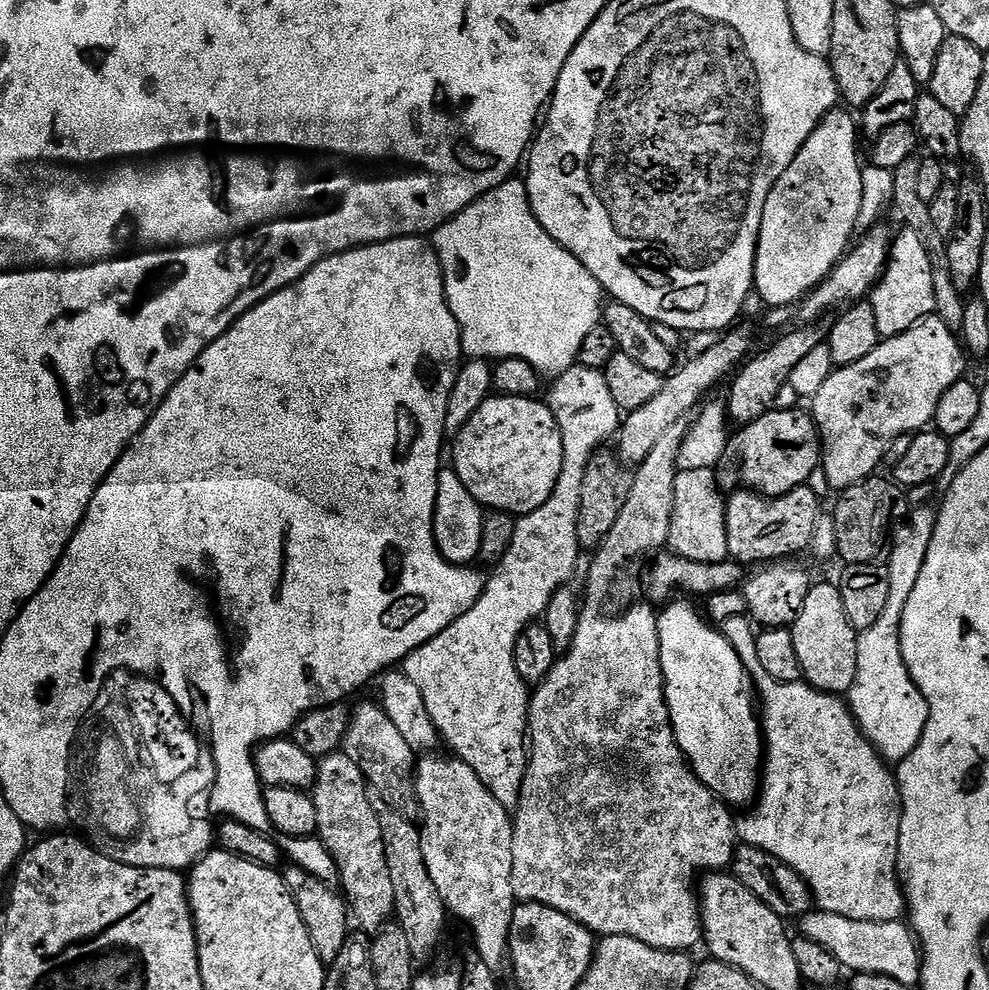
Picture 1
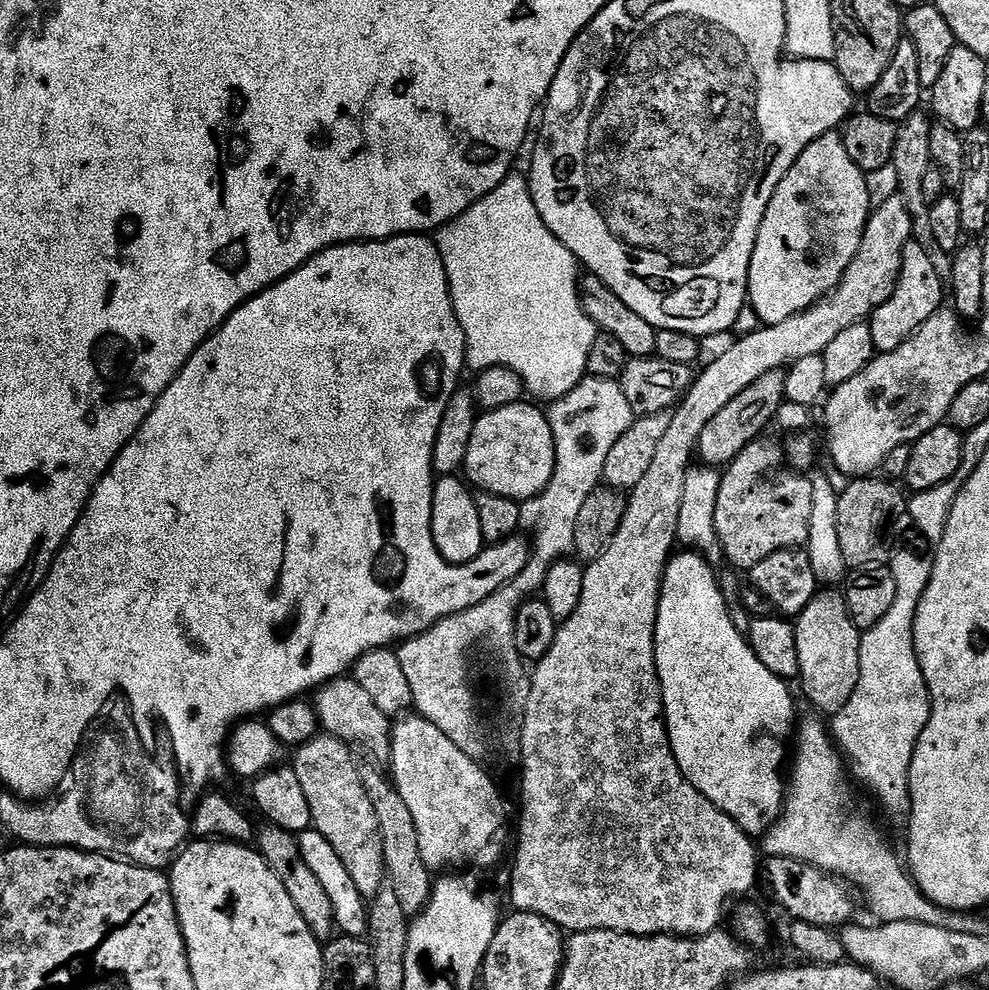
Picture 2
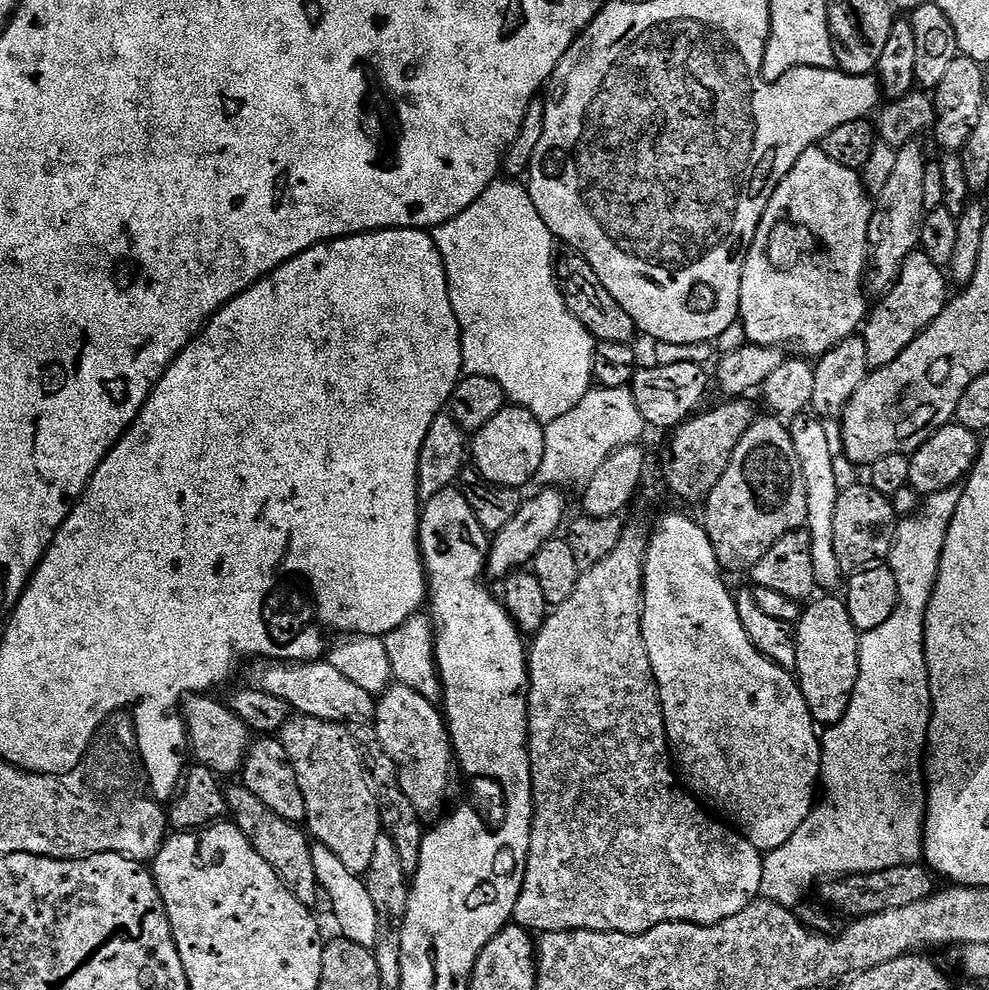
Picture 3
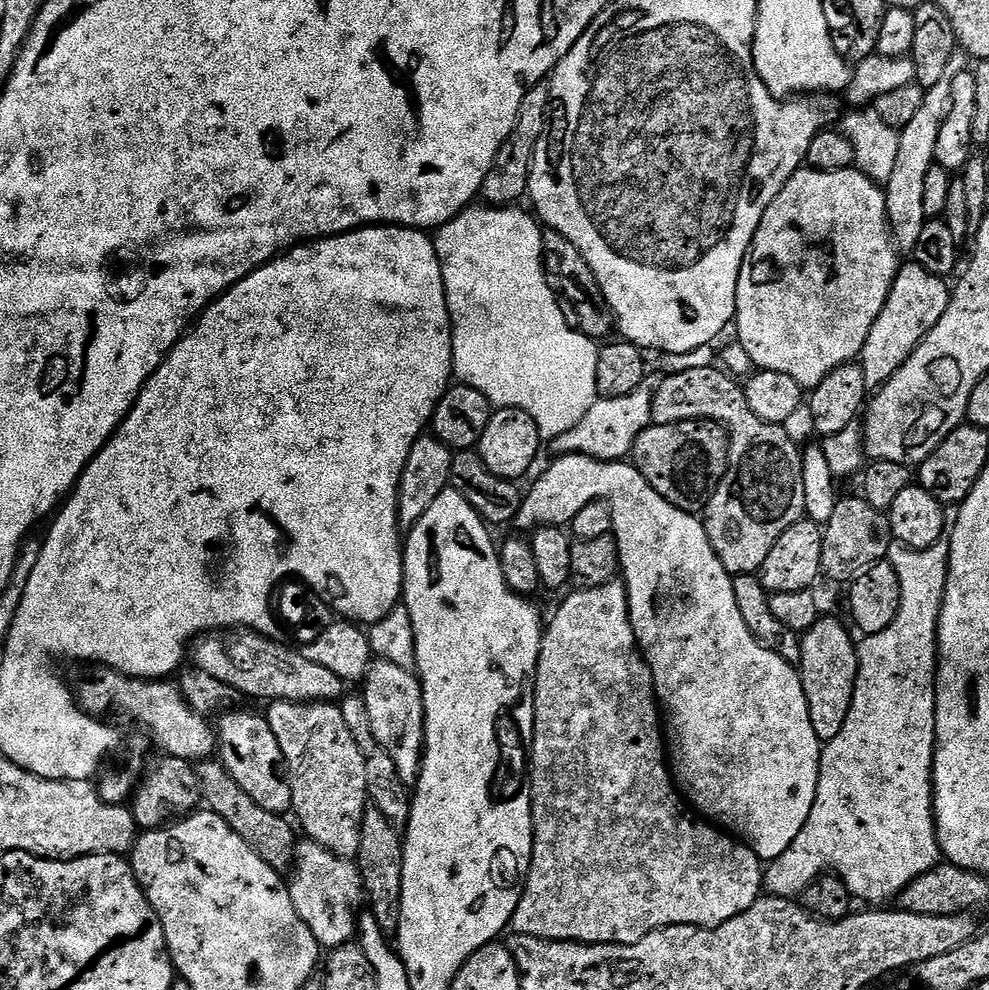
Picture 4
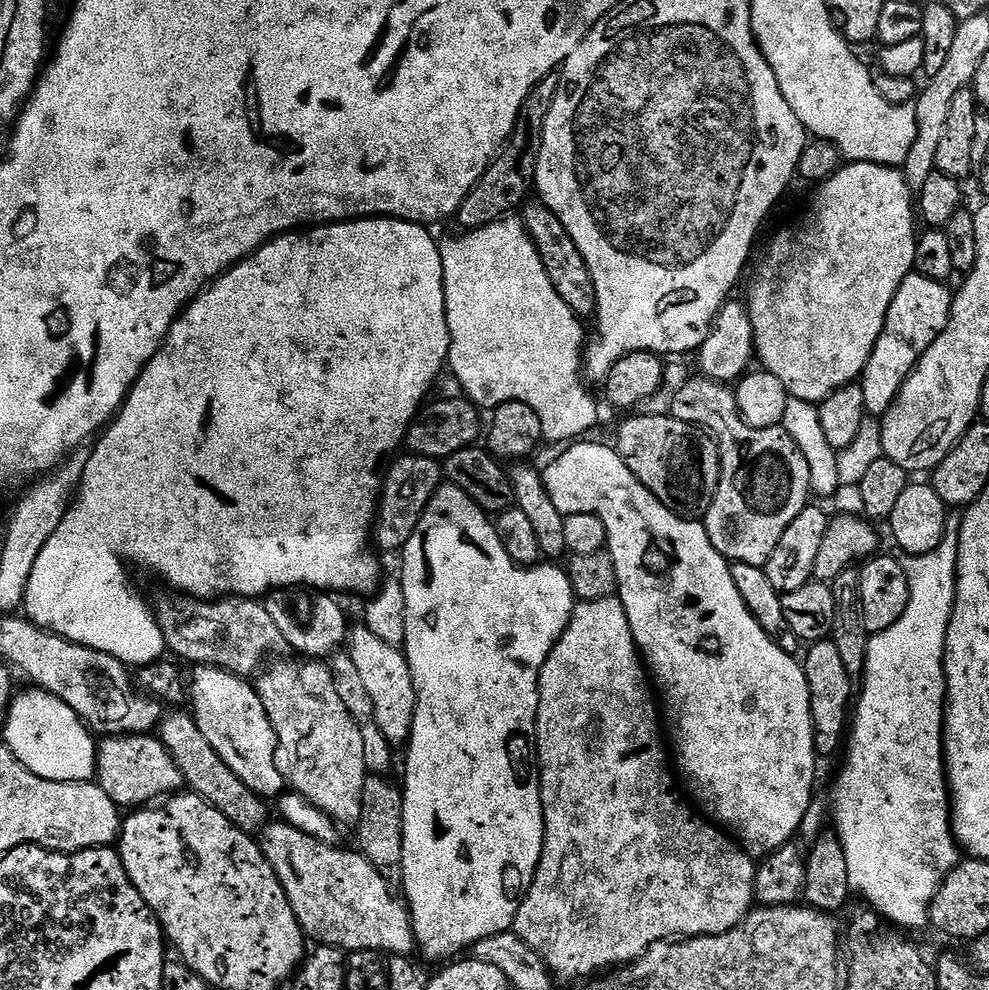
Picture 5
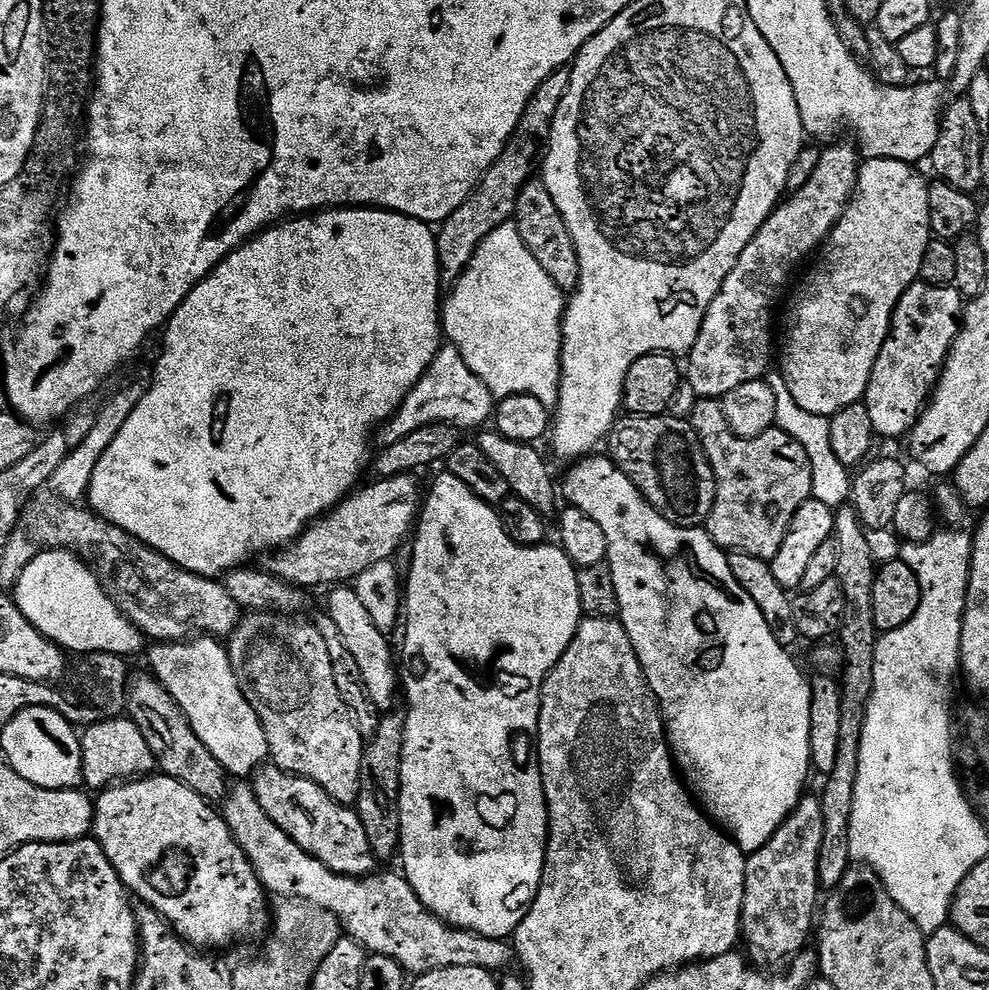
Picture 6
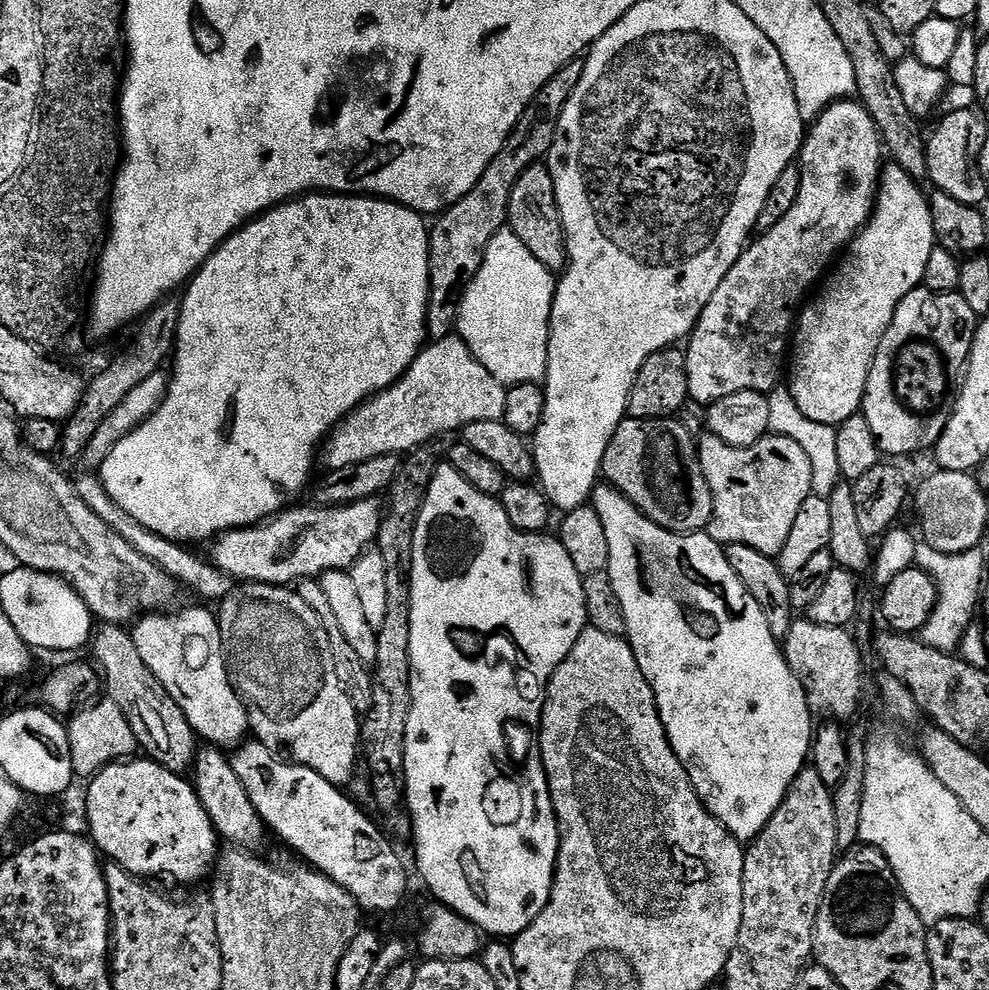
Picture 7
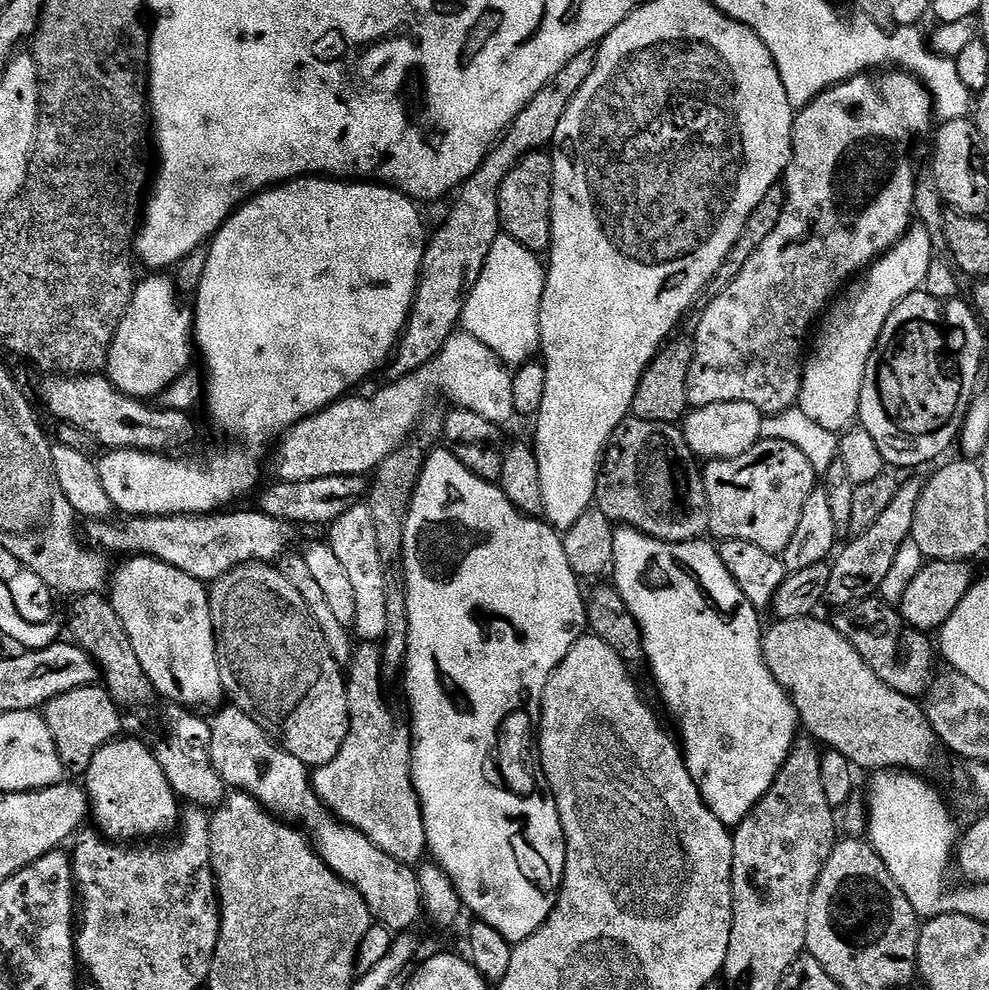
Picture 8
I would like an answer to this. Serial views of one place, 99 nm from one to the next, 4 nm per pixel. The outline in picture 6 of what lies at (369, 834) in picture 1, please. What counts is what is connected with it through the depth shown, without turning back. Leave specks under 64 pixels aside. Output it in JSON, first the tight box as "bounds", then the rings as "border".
{"bounds":[226,610,365,805],"border":[[[252,610],[237,624],[232,635],[227,637],[226,647],[232,660],[232,669],[240,683],[242,694],[258,714],[266,730],[268,755],[275,767],[284,772],[293,772],[313,780],[330,798],[340,804],[355,805],[360,793],[362,758],[365,741],[358,734],[356,723],[350,718],[334,683],[334,666],[330,666],[330,654],[326,642],[316,629],[304,618],[293,618],[288,614],[277,614],[271,610]]]}

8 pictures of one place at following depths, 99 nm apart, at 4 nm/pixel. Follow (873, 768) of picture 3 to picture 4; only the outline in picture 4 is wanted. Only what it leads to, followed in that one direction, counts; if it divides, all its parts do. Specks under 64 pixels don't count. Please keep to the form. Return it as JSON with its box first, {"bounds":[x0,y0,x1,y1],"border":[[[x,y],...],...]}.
{"bounds":[762,538,950,906],"border":[[[943,538],[934,542],[928,549],[908,548],[907,545],[893,542],[886,557],[887,563],[894,566],[894,574],[898,574],[898,582],[902,586],[902,602],[898,606],[898,614],[886,630],[873,636],[864,636],[859,641],[858,651],[860,665],[858,678],[854,686],[854,698],[850,702],[850,710],[846,714],[846,723],[842,726],[842,734],[838,738],[827,741],[820,754],[820,773],[818,774],[818,790],[814,798],[814,806],[810,810],[810,818],[806,818],[806,826],[802,826],[798,838],[790,842],[790,850],[778,859],[771,861],[763,869],[762,884],[769,896],[783,896],[785,898],[799,898],[810,886],[810,882],[819,876],[832,873],[841,876],[846,886],[852,891],[857,901],[865,900],[868,906],[884,906],[887,900],[895,901],[910,882],[914,882],[922,874],[941,863],[942,853],[940,843],[936,837],[936,814],[932,810],[932,759],[936,753],[936,635],[938,634],[938,618],[944,605],[946,594],[946,578],[948,577],[948,563],[950,562],[950,542]]]}

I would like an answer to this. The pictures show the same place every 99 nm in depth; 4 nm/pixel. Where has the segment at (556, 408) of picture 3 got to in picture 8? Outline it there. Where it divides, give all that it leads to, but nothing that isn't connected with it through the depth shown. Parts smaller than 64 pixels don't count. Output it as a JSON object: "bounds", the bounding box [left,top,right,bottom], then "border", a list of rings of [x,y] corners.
{"bounds":[463,234,545,366],"border":[[[501,234],[490,254],[476,285],[464,302],[463,331],[478,342],[486,342],[499,358],[509,366],[527,364],[540,347],[540,303],[544,293],[545,265],[537,253],[526,250],[514,238]]]}

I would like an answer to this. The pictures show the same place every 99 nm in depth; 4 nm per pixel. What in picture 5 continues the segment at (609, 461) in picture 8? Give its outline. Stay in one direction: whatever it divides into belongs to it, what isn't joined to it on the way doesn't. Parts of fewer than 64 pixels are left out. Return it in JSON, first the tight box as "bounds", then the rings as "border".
{"bounds":[614,414,720,521],"border":[[[632,414],[628,421],[616,432],[614,447],[616,452],[630,466],[630,474],[662,502],[674,514],[683,516],[685,520],[699,521],[714,502],[714,494],[720,485],[720,445],[705,429],[698,428],[694,424],[687,424],[673,416],[646,416]]]}

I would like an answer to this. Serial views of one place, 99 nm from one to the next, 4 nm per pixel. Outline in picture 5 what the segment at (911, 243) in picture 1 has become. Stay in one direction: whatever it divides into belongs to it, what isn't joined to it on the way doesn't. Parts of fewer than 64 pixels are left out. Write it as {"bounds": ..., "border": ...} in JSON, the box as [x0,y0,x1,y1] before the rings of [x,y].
{"bounds":[858,274,953,417],"border":[[[919,274],[905,275],[890,302],[890,310],[884,319],[882,334],[864,367],[864,375],[858,383],[866,398],[869,416],[883,417],[896,400],[904,383],[920,364],[920,359],[930,346],[946,330],[952,313],[953,293],[948,293],[947,283],[931,280]]]}

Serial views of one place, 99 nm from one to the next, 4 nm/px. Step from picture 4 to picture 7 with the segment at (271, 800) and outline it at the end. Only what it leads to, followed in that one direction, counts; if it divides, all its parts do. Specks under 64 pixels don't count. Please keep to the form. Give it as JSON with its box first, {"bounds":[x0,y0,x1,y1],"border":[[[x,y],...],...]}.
{"bounds":[131,608,249,750],"border":[[[184,608],[181,612],[171,614],[145,614],[135,621],[131,629],[134,646],[138,646],[138,654],[142,654],[142,662],[150,666],[150,674],[166,686],[166,694],[178,702],[182,714],[196,731],[197,737],[209,745],[221,750],[232,750],[249,735],[248,711],[234,690],[228,677],[228,667],[224,661],[224,643],[220,641],[220,622],[204,608]]]}

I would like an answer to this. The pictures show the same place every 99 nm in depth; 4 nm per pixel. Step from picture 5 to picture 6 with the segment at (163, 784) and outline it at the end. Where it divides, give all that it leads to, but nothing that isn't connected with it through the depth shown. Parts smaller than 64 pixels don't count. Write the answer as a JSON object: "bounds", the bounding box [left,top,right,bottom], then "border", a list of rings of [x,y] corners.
{"bounds":[80,718,158,790],"border":[[[113,718],[104,720],[101,724],[90,724],[83,729],[80,736],[80,749],[82,750],[82,784],[85,789],[103,790],[121,780],[127,782],[133,778],[143,778],[157,771],[158,765],[150,746],[146,746],[146,738],[142,738],[142,730],[131,718]]]}

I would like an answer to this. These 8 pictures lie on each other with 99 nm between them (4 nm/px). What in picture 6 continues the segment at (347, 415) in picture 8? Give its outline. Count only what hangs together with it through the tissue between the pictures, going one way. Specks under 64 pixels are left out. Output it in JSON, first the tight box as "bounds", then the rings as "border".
{"bounds":[378,346,494,446],"border":[[[451,346],[441,347],[440,353],[430,362],[426,374],[416,383],[414,390],[404,399],[404,405],[385,420],[378,432],[381,445],[387,446],[406,438],[406,434],[414,434],[414,430],[422,430],[431,424],[451,424],[457,430],[464,428],[479,429],[493,419],[494,398],[490,390],[486,390],[486,382],[478,378],[466,366],[462,354]]]}

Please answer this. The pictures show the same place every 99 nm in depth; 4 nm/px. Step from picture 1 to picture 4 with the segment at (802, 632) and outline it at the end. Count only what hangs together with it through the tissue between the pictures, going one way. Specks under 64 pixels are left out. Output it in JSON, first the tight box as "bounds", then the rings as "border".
{"bounds":[800,614,858,742],"border":[[[828,614],[821,615],[820,620],[814,622],[808,632],[803,633],[800,642],[800,681],[810,710],[810,722],[814,722],[814,734],[818,734],[822,742],[833,740],[838,738],[838,734],[842,734],[842,726],[846,723],[846,714],[850,710],[858,678],[858,644],[855,639],[852,641],[853,633],[849,625],[845,624]]]}

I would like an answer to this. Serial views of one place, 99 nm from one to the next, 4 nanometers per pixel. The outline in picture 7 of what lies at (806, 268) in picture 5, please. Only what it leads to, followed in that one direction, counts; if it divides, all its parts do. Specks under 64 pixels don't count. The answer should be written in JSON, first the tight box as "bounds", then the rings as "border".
{"bounds":[786,162,926,426],"border":[[[895,162],[889,163],[883,169],[876,193],[876,206],[872,210],[872,215],[868,217],[867,224],[856,235],[846,255],[839,261],[840,269],[838,264],[835,271],[831,273],[832,281],[830,276],[827,283],[823,285],[825,288],[820,300],[813,299],[799,313],[798,323],[794,329],[794,347],[790,352],[792,381],[787,381],[786,387],[792,393],[798,409],[813,422],[839,426],[842,422],[846,422],[846,418],[855,416],[861,411],[866,378],[870,374],[874,354],[878,354],[878,346],[900,304],[902,295],[900,252],[908,252],[912,248],[912,220],[925,219],[926,216],[926,192],[924,196],[920,188],[923,187],[914,178],[910,178],[910,174],[906,174],[906,170],[902,170]]]}

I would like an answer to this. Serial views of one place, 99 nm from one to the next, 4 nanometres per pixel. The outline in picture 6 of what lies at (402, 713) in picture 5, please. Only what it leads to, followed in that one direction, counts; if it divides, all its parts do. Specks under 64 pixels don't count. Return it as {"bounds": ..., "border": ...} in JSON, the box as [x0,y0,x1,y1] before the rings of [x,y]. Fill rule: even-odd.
{"bounds":[326,586,402,714],"border":[[[336,586],[331,589],[328,596],[326,615],[332,619],[334,626],[342,634],[342,642],[346,642],[350,654],[354,654],[358,661],[358,670],[362,670],[362,682],[368,692],[370,702],[379,708],[381,713],[388,714],[393,711],[396,704],[396,695],[402,692],[402,676],[398,671],[398,660],[392,657],[392,648],[388,645],[389,637],[370,618],[370,610],[358,599],[355,587]],[[397,668],[397,673],[396,673]]]}

